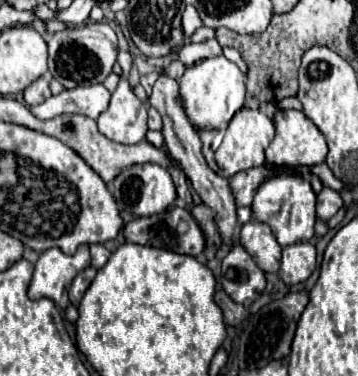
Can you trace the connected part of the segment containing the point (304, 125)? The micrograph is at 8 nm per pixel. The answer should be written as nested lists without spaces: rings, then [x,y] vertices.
[[[278,110],[274,116],[276,136],[266,148],[266,162],[274,166],[318,166],[326,160],[328,148],[322,132],[298,110]]]

